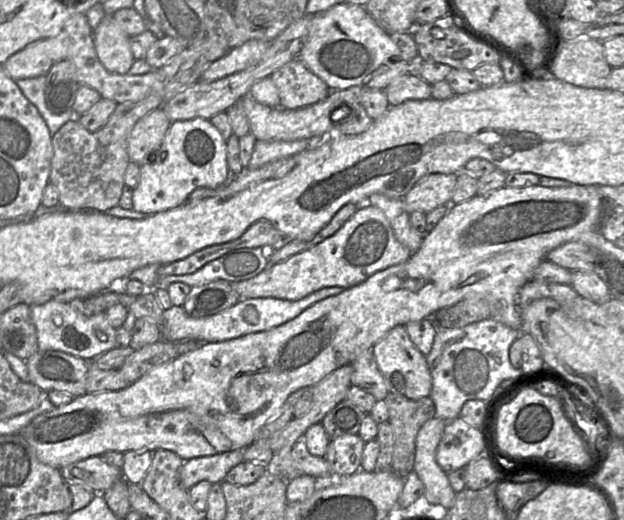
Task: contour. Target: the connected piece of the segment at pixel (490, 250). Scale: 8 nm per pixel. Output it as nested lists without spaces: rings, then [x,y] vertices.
[[[576,184],[556,188],[539,185],[522,188],[504,186],[488,194],[476,195],[465,202],[451,204],[449,211],[434,229],[424,234],[420,248],[412,253],[406,262],[378,271],[362,283],[344,289],[338,295],[330,296],[316,302],[297,317],[280,326],[221,342],[202,343],[193,351],[152,367],[141,378],[124,389],[87,392],[82,396],[76,396],[71,402],[54,407],[49,412],[38,415],[27,426],[21,429],[18,434],[31,446],[40,462],[57,469],[91,456],[100,456],[107,451],[125,453],[127,451],[153,452],[164,449],[174,452],[183,461],[188,461],[192,458],[212,456],[233,450],[243,450],[255,441],[255,434],[268,420],[277,414],[292,393],[301,388],[312,387],[336,369],[351,364],[363,352],[372,349],[379,340],[396,326],[405,326],[409,322],[419,321],[424,318],[431,319],[431,316],[442,308],[452,306],[464,299],[474,298],[484,299],[488,302],[491,319],[501,322],[512,329],[524,331],[522,316],[516,305],[516,294],[520,287],[533,279],[535,268],[545,260],[548,252],[567,242],[578,240],[581,235],[587,232],[598,230],[601,217],[602,200],[597,192],[597,186],[581,186]]]

